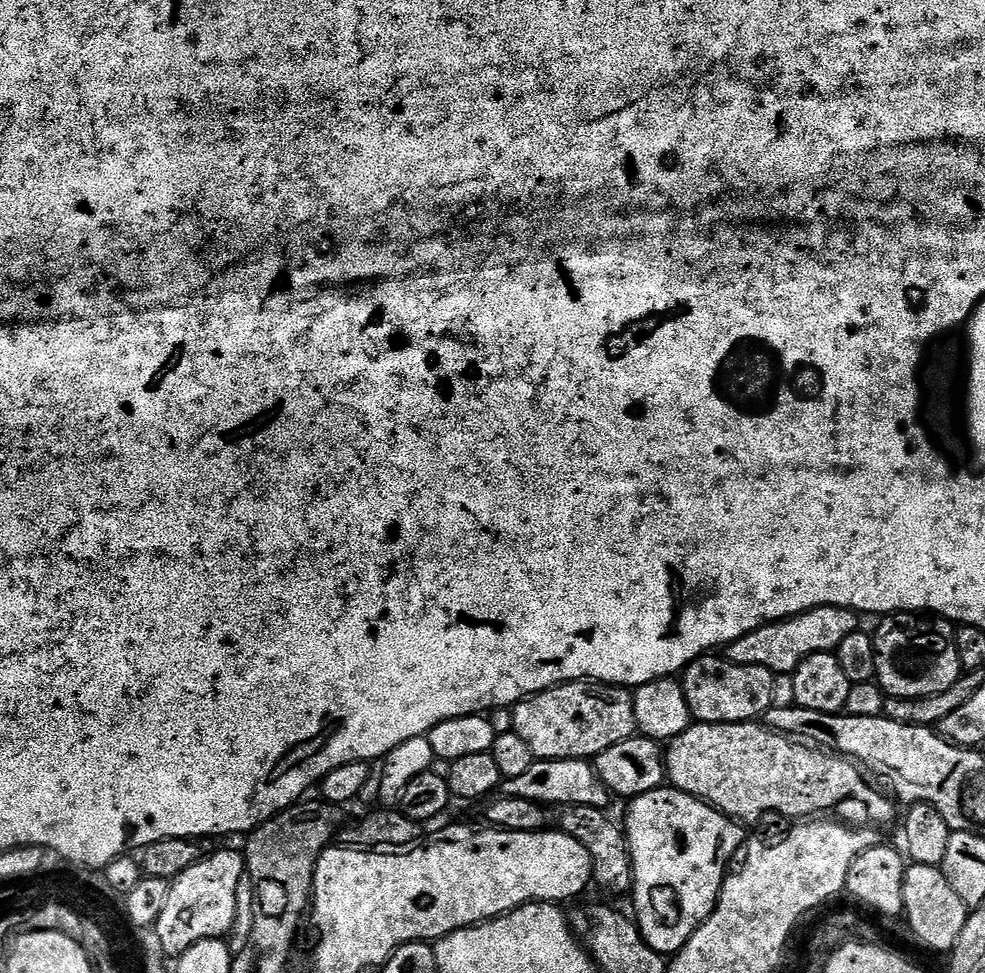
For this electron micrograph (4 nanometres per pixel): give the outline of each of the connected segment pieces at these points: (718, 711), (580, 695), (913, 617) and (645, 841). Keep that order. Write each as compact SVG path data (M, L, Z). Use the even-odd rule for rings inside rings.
M705 654L693 660L682 673L686 702L692 711L693 721L702 724L747 724L756 722L772 707L772 691L776 676L762 666L742 666L730 662L720 654Z
M573 680L570 684L557 684L545 692L537 692L526 700L519 700L511 709L512 731L530 746L536 760L586 760L601 756L610 746L626 742L637 735L634 718L633 693L627 687L618 684L602 684L588 680Z
M888 614L877 626L872 636L874 654L876 655L875 683L884 689L889 697L897 696L903 700L918 698L939 698L948 692L962 677L956 634L951 623L928 614Z
M661 786L641 796L633 796L629 804L632 805L628 808L628 817L622 820L622 827L624 835L628 837L628 853L632 855L630 897L636 903L636 927L654 951L675 954L716 909L720 888L729 871L728 863L736 851L741 851L740 839L744 832L740 828L743 827L705 800L699 800L671 786Z

